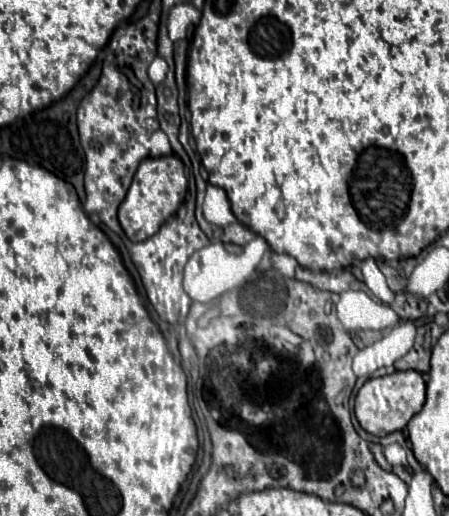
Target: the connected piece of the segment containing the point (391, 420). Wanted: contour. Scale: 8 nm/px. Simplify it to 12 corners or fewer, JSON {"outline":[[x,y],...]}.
{"outline":[[417,371],[369,379],[355,397],[359,425],[403,431],[425,403]]}

